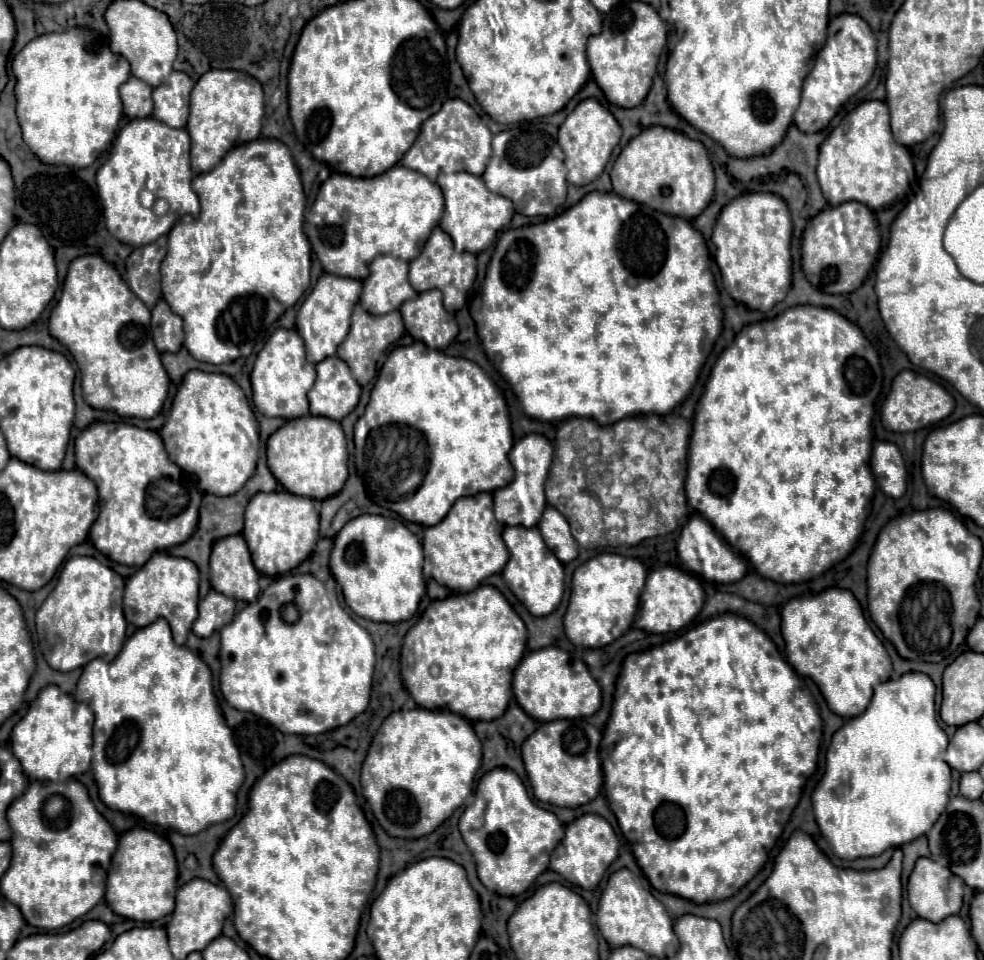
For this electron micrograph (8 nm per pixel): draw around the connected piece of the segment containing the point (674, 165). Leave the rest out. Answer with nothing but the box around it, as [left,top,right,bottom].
[611,126,715,220]

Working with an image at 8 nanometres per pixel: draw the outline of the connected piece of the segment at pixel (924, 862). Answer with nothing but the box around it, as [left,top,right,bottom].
[907,858,963,924]

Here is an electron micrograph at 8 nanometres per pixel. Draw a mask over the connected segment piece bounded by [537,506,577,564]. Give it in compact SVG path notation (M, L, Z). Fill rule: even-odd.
M547 506L541 522L537 524L537 528L543 534L543 540L545 540L547 548L551 548L563 564L571 562L577 556L577 542L571 536L569 524L567 524L567 520L563 518L561 512Z

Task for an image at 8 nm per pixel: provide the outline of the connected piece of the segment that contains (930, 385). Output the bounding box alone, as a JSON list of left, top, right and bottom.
[881,370,953,432]

